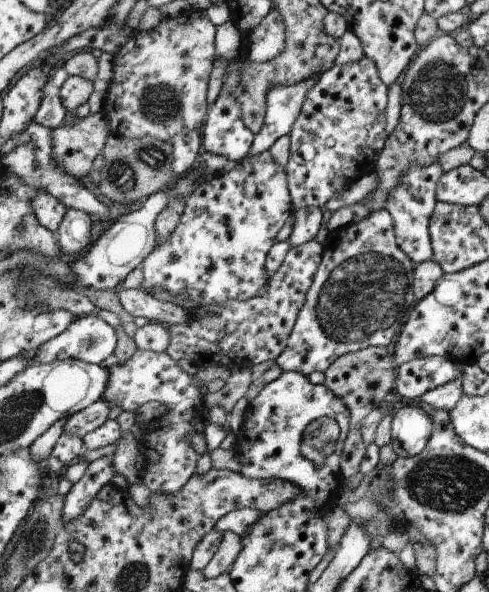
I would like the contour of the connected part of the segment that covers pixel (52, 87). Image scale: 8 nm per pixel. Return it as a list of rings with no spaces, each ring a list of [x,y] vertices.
[[[58,67],[50,75],[48,84],[45,86],[42,106],[37,112],[35,122],[47,127],[58,128],[71,119],[69,111],[63,105],[63,100],[60,96],[61,86],[69,76],[70,73],[62,67]]]

